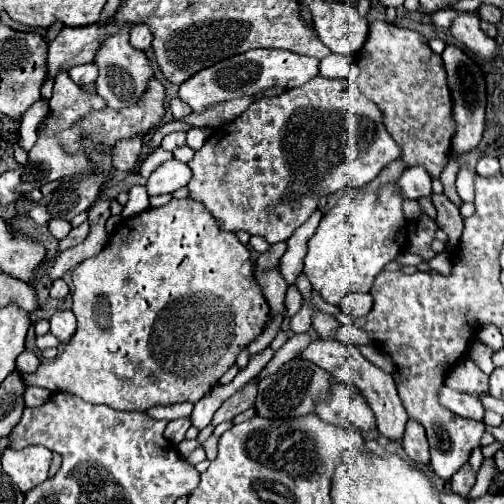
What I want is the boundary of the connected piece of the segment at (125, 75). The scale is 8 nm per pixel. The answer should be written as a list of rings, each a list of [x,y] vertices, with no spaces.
[[[127,24],[115,36],[107,36],[105,46],[97,52],[95,64],[99,66],[99,78],[95,82],[97,94],[105,98],[107,106],[111,108],[127,108],[131,104],[137,104],[143,98],[143,92],[147,90],[149,80],[153,78],[153,70],[149,66],[147,56],[129,44]]]

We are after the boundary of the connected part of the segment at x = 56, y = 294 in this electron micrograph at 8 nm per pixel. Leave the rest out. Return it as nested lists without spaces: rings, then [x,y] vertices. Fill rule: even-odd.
[[[55,280],[53,282],[53,286],[51,286],[51,298],[59,298],[59,300],[63,300],[63,298],[67,298],[67,294],[69,294],[69,286],[67,286],[67,282],[65,280]]]

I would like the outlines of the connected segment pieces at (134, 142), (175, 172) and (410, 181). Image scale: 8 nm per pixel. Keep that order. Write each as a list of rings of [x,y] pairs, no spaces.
[[[143,134],[129,138],[129,140],[121,140],[115,150],[113,150],[113,164],[117,170],[121,172],[131,172],[139,160],[141,148],[143,148]]]
[[[169,160],[155,168],[155,172],[147,178],[147,194],[159,196],[159,194],[173,194],[175,190],[183,188],[191,180],[191,170],[187,164],[179,160]]]
[[[413,166],[407,168],[401,178],[397,180],[397,188],[399,194],[405,198],[421,198],[421,196],[429,196],[431,194],[431,176],[427,174],[427,170],[423,170],[423,166]]]

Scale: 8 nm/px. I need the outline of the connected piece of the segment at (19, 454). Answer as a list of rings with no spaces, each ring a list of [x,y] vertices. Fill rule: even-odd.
[[[27,446],[23,450],[5,448],[1,462],[3,462],[3,470],[11,476],[13,484],[21,488],[21,492],[29,492],[31,488],[47,480],[51,450],[43,446]]]

